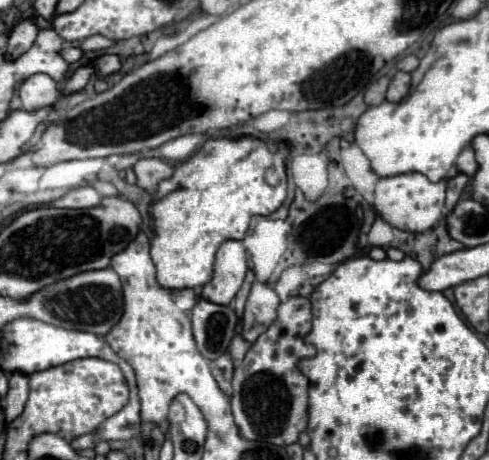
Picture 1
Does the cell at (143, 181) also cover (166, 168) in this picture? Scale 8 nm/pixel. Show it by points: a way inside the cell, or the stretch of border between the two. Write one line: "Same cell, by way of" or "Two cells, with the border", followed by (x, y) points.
Same cell, by way of (147, 181)

